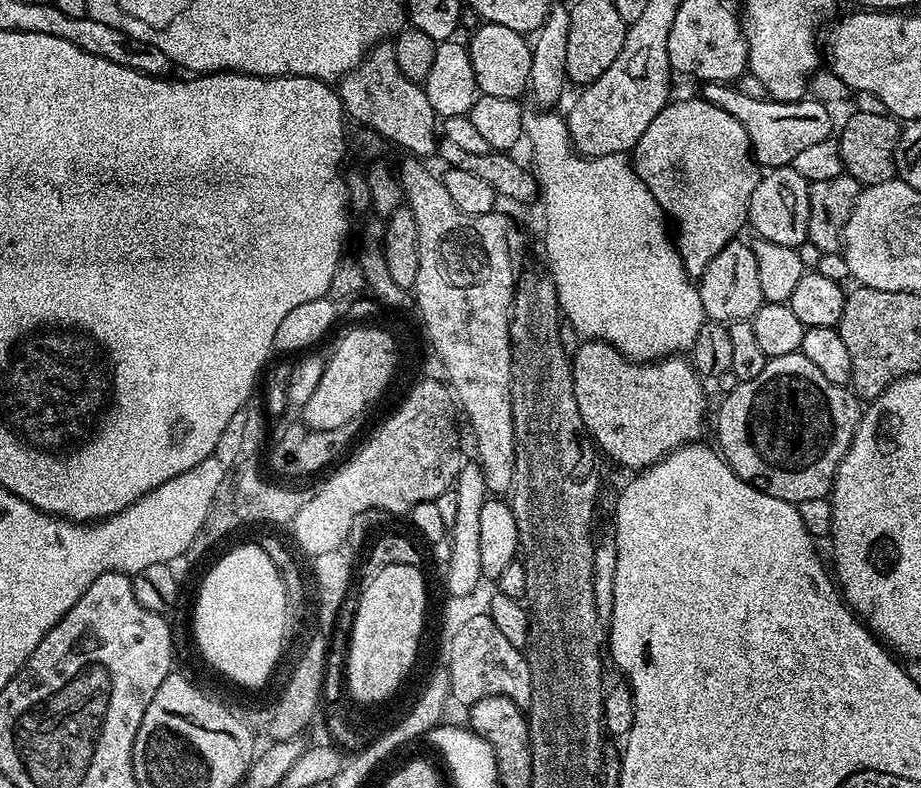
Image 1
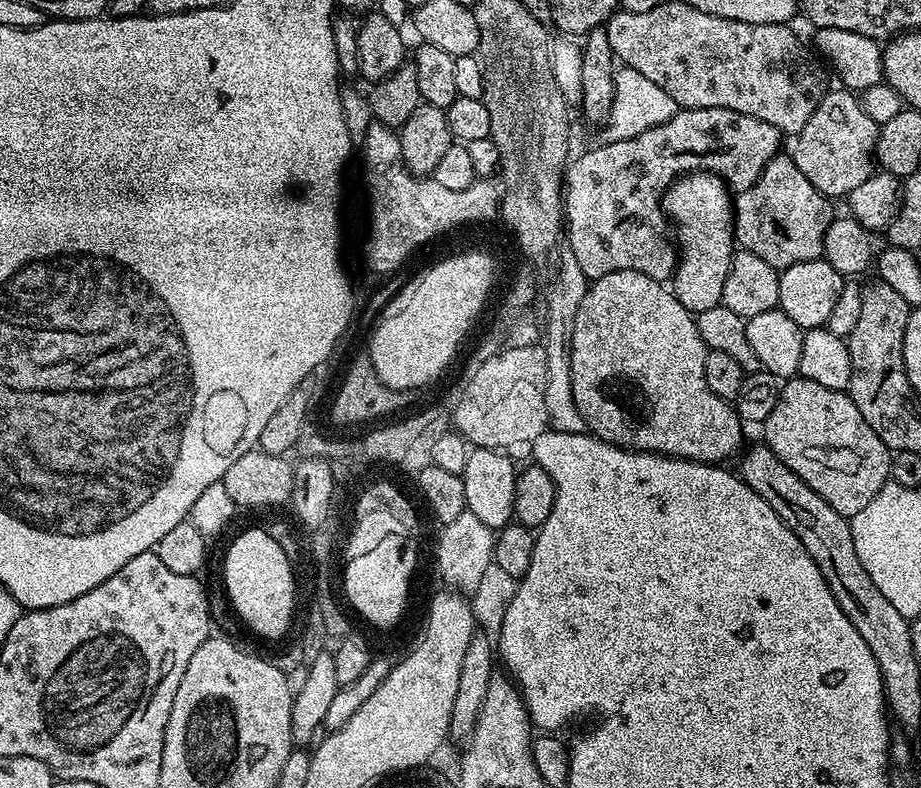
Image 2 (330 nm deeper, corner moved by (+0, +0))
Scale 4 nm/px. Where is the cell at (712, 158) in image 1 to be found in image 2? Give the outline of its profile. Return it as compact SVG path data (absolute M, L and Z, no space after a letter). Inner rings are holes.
M689 172L673 180L664 193L664 210L674 225L674 236L678 241L674 277L678 302L693 314L710 310L720 303L722 286L726 286L726 274L730 274L732 254L737 247L734 200L730 189L715 172Z

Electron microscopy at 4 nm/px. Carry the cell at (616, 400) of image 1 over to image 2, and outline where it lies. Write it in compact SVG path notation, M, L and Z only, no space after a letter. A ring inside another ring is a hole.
M614 270L614 274L606 274L602 278L591 281L586 298L582 298L582 306L578 306L578 318L574 318L572 339L574 402L582 414L587 431L607 444L618 444L622 448L630 448L638 452L658 452L661 456L678 456L681 460L697 460L703 464L728 462L724 460L730 459L732 455L735 457L741 451L740 443L744 440L746 428L735 407L729 401L718 398L718 394L714 394L714 390L706 386L704 363L708 351L710 349L704 345L698 334L695 315L686 311L682 302L678 302L675 291L661 281L650 278L646 274L638 274L638 270Z

